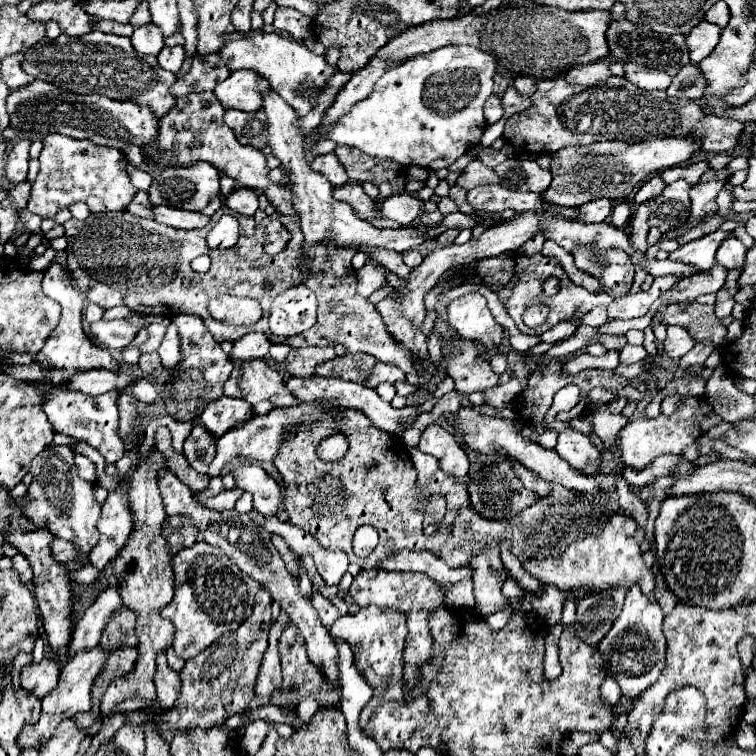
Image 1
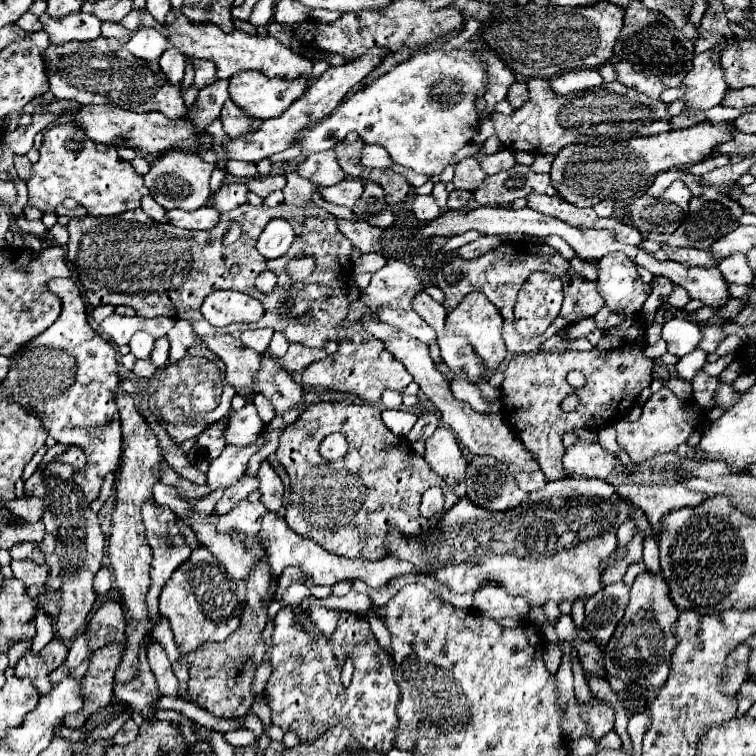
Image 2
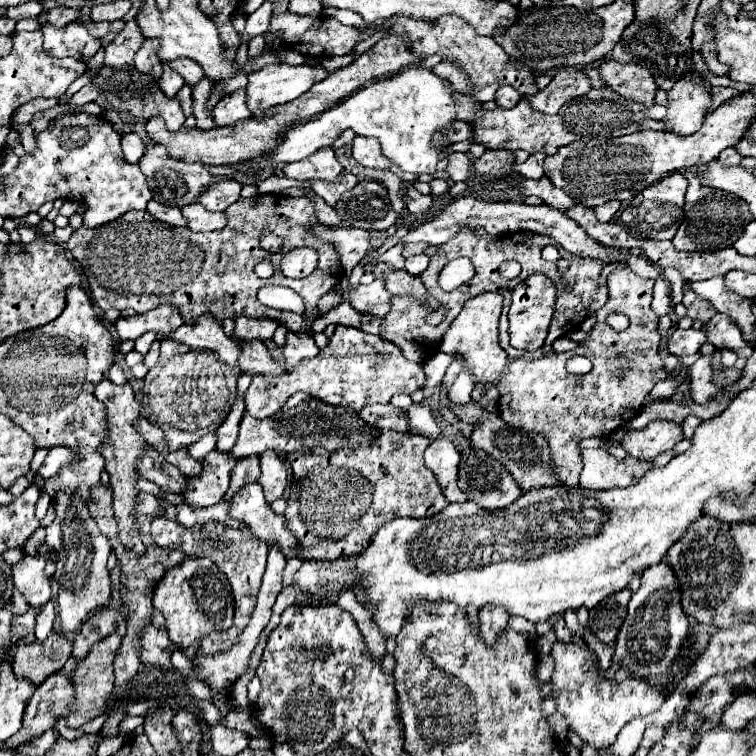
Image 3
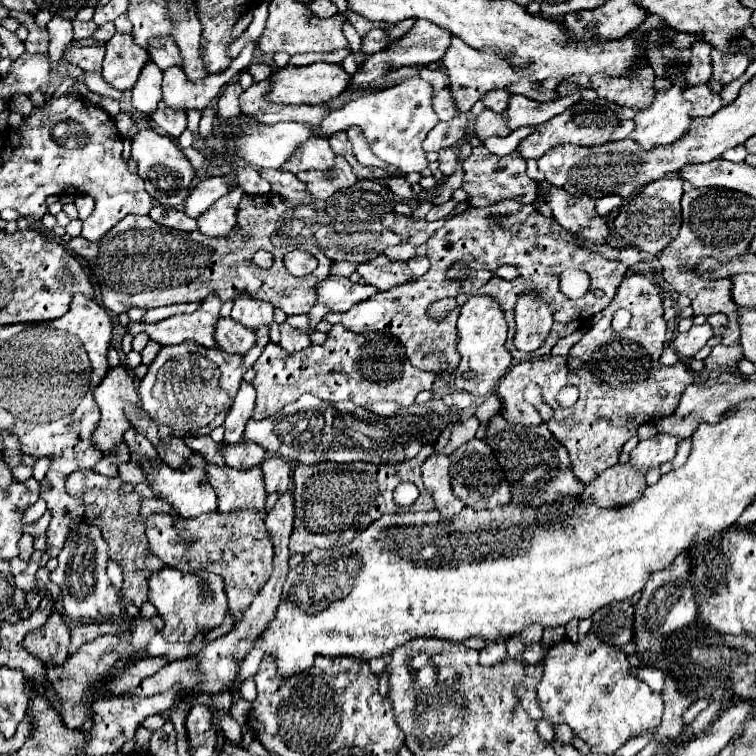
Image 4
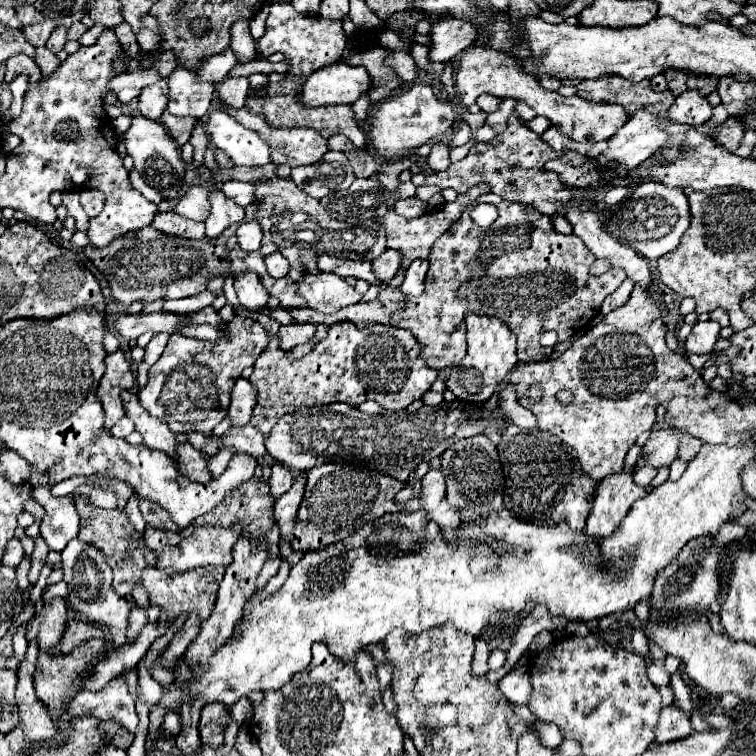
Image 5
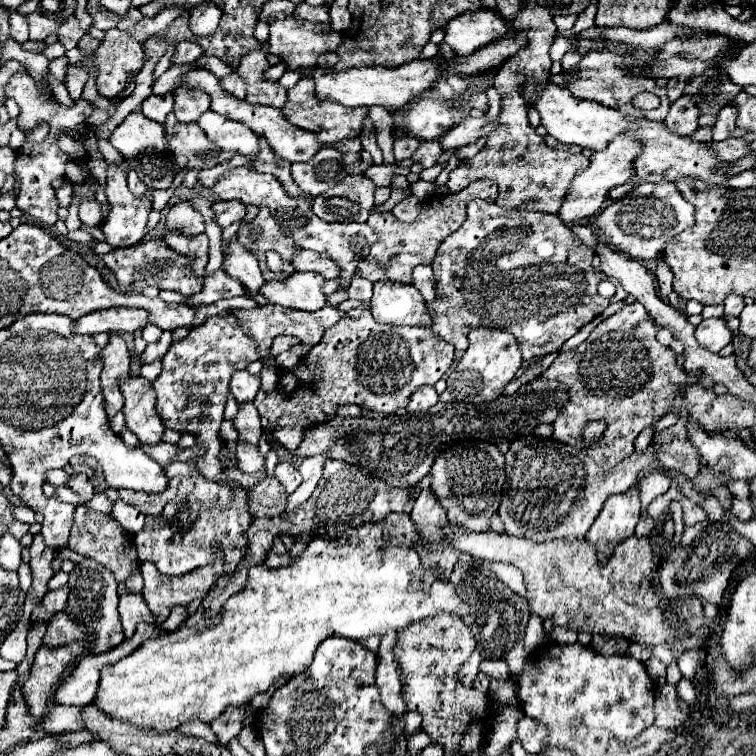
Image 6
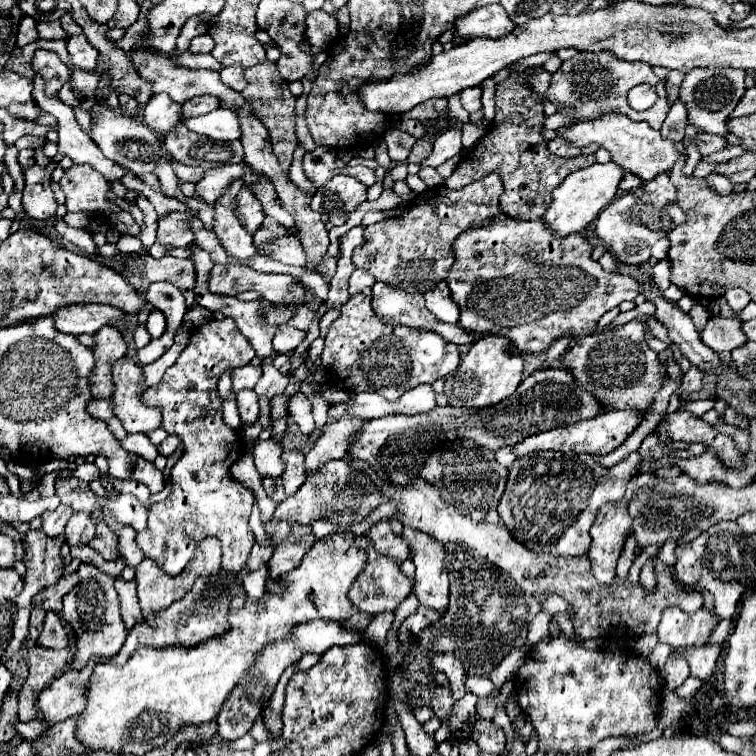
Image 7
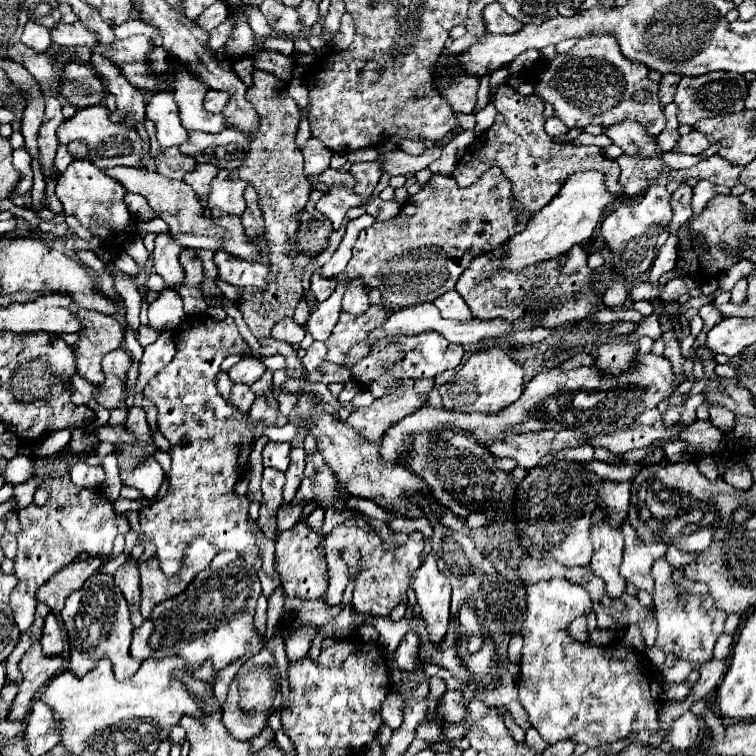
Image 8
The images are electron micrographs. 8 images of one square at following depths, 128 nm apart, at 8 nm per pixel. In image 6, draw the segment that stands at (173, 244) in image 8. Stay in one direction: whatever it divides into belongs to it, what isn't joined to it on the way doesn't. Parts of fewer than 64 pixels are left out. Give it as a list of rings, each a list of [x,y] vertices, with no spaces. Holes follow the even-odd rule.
[[[182,200],[170,206],[166,216],[166,226],[194,236],[196,232],[204,232],[204,216],[192,206],[192,202]]]

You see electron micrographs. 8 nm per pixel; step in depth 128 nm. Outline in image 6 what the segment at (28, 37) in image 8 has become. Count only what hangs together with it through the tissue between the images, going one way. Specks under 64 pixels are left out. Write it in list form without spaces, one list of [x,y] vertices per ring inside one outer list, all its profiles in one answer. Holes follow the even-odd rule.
[[[10,12],[10,34],[16,42],[24,44],[28,40],[28,22],[20,12]]]

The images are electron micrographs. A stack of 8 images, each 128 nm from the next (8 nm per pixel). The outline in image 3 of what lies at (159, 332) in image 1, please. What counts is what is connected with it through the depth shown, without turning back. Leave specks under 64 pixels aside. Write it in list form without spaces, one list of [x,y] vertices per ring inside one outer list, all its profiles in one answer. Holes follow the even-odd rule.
[[[146,332],[144,336],[140,336],[140,338],[136,338],[136,346],[134,346],[134,350],[138,350],[142,356],[150,350],[150,346],[152,346],[152,342],[156,340],[156,334],[154,332]]]

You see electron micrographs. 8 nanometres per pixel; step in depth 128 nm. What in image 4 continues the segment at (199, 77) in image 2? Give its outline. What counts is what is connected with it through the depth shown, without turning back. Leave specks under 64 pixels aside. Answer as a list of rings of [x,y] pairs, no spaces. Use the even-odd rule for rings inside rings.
[[[172,42],[172,44],[156,44],[156,48],[152,48],[150,52],[150,58],[158,64],[160,70],[166,70],[170,66],[180,66],[184,64],[182,56],[180,56],[180,50],[178,46]]]

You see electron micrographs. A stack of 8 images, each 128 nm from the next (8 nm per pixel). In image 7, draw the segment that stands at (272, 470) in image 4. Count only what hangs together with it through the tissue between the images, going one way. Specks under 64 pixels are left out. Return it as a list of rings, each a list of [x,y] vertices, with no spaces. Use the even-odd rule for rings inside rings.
[[[286,450],[282,454],[282,462],[284,462],[284,474],[282,474],[282,482],[284,482],[284,490],[286,494],[294,494],[306,480],[306,470],[304,470],[304,454],[298,450]]]

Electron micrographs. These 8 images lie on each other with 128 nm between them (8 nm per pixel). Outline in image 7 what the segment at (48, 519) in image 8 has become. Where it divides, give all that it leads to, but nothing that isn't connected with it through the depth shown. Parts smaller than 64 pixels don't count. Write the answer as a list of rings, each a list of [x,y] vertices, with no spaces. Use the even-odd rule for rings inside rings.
[[[58,478],[56,482],[56,494],[60,496],[62,504],[68,504],[74,508],[74,512],[92,512],[96,504],[96,494],[90,490],[90,486],[78,478]],[[120,494],[122,498],[118,498],[116,502],[110,504],[110,512],[114,514],[114,518],[120,522],[120,524],[126,524],[126,526],[132,526],[134,530],[142,530],[146,528],[146,516],[148,516],[148,510],[130,494]],[[28,530],[24,534],[24,564],[26,564],[28,570],[26,570],[26,576],[24,576],[24,590],[16,598],[18,616],[16,616],[16,622],[14,622],[14,638],[10,640],[2,658],[12,658],[24,646],[24,642],[28,638],[28,620],[30,620],[30,612],[32,612],[32,598],[40,590],[44,590],[46,586],[52,586],[60,580],[60,576],[64,572],[64,562],[60,558],[60,546],[62,544],[64,544],[62,538],[48,538],[48,536],[44,536],[42,530]]]

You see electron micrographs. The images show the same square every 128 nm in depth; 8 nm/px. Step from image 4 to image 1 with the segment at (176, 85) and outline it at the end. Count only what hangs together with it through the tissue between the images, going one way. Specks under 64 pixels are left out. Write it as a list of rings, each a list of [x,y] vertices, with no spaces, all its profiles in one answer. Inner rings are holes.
[[[164,46],[156,58],[158,58],[158,64],[162,68],[166,68],[166,70],[170,70],[170,72],[176,74],[182,68],[186,52],[184,52],[184,46],[174,46],[174,48]]]

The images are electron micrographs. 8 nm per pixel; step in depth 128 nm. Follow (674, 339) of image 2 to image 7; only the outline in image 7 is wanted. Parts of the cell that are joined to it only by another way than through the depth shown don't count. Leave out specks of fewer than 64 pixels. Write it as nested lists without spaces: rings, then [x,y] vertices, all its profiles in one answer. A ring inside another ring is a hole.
[[[712,316],[706,324],[706,328],[700,332],[700,338],[706,346],[710,346],[714,352],[724,352],[738,348],[744,344],[748,338],[742,332],[740,320],[734,318],[722,318],[722,316]]]

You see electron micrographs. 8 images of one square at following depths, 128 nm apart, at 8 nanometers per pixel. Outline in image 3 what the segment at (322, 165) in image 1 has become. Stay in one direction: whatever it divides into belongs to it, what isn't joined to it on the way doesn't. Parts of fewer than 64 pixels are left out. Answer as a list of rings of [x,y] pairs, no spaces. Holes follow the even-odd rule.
[[[322,148],[320,152],[284,166],[284,174],[296,180],[336,180],[342,172],[340,162],[334,156],[332,148]]]

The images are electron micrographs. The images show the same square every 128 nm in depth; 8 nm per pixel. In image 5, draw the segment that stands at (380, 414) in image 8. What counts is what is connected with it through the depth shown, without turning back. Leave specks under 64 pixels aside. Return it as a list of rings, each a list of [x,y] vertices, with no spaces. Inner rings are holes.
[[[304,474],[296,476],[292,488],[280,496],[274,504],[274,522],[278,524],[280,528],[280,536],[284,542],[290,540],[290,534],[292,534],[292,528],[296,524],[296,514],[298,514],[298,506],[300,506],[300,500],[302,500],[302,494],[304,494]]]

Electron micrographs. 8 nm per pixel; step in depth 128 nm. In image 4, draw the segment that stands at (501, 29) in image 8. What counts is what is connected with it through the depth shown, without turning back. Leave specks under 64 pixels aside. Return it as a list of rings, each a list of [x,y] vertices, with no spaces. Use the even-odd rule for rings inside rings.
[[[416,20],[416,24],[412,26],[412,30],[408,30],[404,36],[396,38],[394,42],[390,42],[384,50],[370,54],[370,56],[362,62],[362,66],[356,70],[356,74],[352,74],[350,84],[352,84],[352,86],[370,84],[370,82],[378,80],[378,78],[386,76],[388,72],[402,68],[402,66],[416,66],[416,64],[428,66],[428,64],[432,64],[432,62],[438,62],[438,60],[444,56],[444,50],[448,48],[448,44],[450,44],[450,36],[452,36],[450,32],[444,32],[442,28],[434,26],[434,24],[428,22],[428,20]]]

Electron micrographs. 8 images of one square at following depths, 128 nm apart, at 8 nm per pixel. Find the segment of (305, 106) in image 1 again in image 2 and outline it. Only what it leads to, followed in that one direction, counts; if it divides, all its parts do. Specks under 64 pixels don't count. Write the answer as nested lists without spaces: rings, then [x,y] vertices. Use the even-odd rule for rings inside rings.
[[[174,10],[168,14],[166,20],[166,32],[170,36],[170,42],[180,48],[186,56],[192,58],[208,58],[214,60],[216,64],[216,74],[218,78],[230,78],[234,72],[240,70],[258,70],[266,74],[268,78],[286,78],[286,80],[296,80],[296,78],[306,78],[308,86],[312,84],[312,60],[292,52],[288,46],[280,44],[274,36],[260,36],[260,34],[248,34],[244,30],[234,30],[230,34],[222,32],[216,26],[196,26],[188,22],[184,14],[176,14]]]

